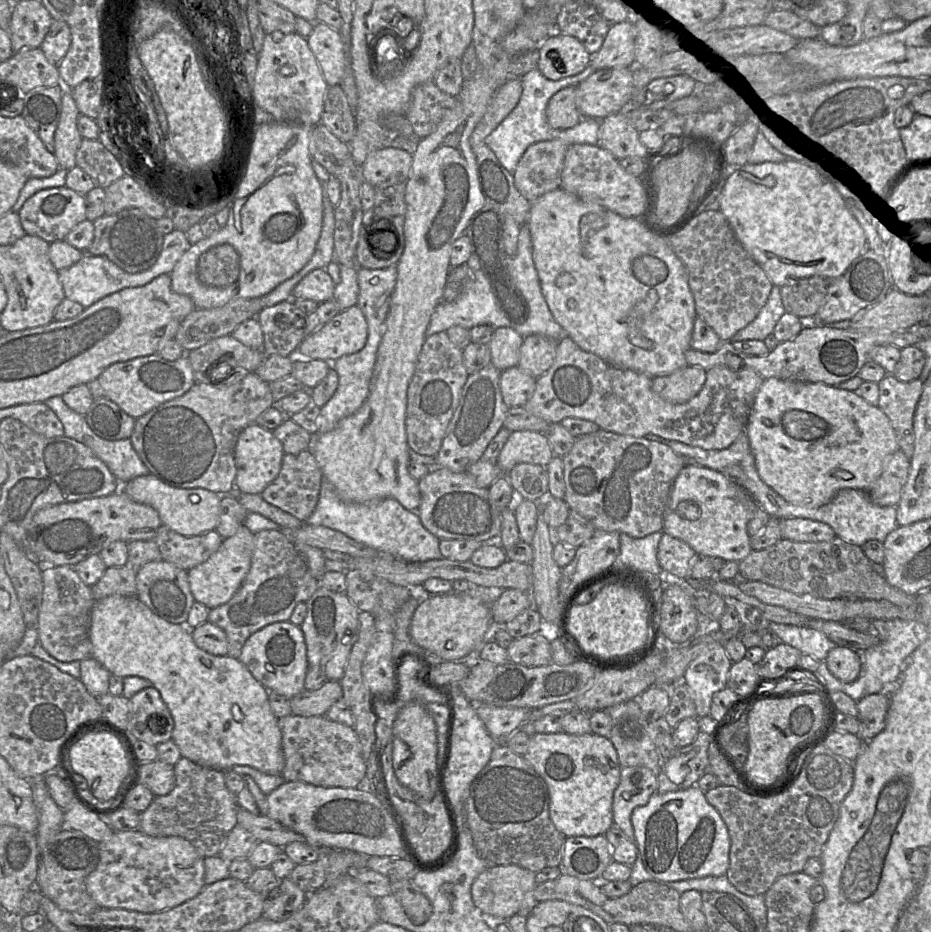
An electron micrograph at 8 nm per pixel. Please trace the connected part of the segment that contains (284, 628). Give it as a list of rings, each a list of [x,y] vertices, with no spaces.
[[[289,621],[269,624],[250,635],[238,659],[268,691],[292,698],[305,689],[308,661],[304,634]]]

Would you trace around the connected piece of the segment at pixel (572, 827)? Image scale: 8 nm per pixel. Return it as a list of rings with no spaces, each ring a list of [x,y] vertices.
[[[532,733],[523,758],[544,779],[549,791],[549,816],[556,829],[565,837],[605,835],[613,824],[613,795],[620,783],[621,766],[611,741],[593,733],[570,735]]]

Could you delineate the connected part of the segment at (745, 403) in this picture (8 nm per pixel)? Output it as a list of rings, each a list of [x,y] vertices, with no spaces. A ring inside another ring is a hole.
[[[568,336],[558,341],[550,369],[536,380],[532,397],[524,405],[549,424],[579,418],[597,424],[604,431],[644,438],[654,434],[704,450],[723,450],[745,433],[746,423],[763,380],[751,369],[731,370],[716,366],[706,371],[701,391],[685,403],[663,400],[652,390],[652,378],[614,367],[600,357],[582,350]]]

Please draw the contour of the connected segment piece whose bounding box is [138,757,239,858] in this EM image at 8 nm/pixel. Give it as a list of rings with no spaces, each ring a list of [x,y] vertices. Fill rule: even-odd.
[[[185,757],[174,764],[176,785],[167,795],[155,796],[149,807],[140,813],[138,830],[153,837],[178,836],[188,840],[204,857],[217,856],[230,831],[237,824],[239,809],[236,794],[232,793],[225,782],[225,771],[201,766]]]

